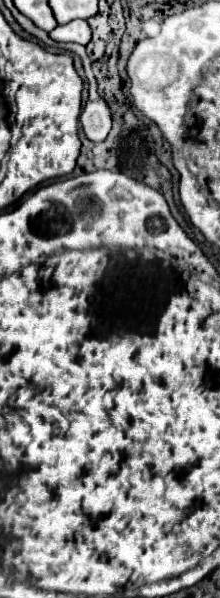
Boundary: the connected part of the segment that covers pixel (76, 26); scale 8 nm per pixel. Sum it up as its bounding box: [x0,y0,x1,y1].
[50,20,92,44]

